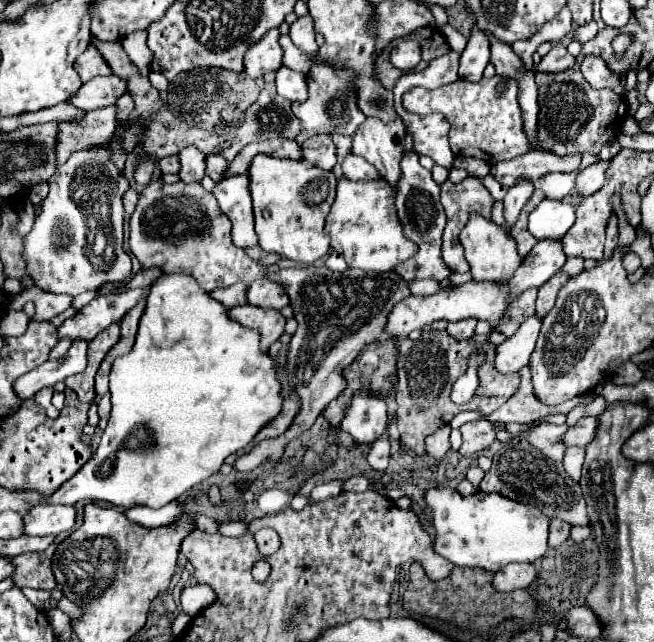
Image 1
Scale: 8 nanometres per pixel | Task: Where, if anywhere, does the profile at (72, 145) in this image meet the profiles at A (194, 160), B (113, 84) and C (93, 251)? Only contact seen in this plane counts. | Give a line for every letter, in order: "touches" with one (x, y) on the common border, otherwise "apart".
A: apart
B: touches (100, 108)
C: touches (83, 149)

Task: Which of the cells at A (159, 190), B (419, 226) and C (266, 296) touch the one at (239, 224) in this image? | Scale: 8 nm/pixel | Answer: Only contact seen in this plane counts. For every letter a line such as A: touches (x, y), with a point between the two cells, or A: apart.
A: touches (230, 223)
B: apart
C: apart

